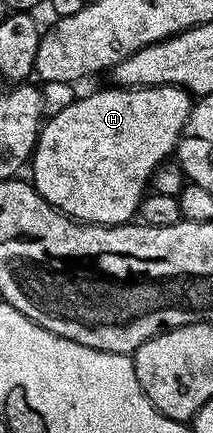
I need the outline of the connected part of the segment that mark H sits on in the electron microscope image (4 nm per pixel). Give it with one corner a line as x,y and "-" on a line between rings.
160,84
154,88
108,87
82,100
81,97
74,99
71,106
52,113
44,121
31,157
31,183
39,195
50,206
82,224
127,224
138,215
153,171
176,153
191,111
190,93
173,84

